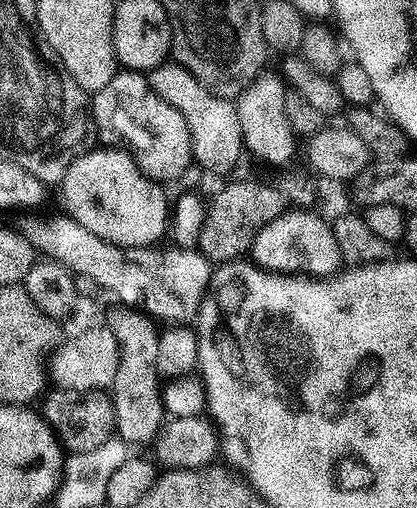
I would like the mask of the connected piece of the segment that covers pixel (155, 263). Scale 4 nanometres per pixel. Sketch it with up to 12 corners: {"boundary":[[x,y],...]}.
{"boundary":[[69,215],[33,248],[161,323],[196,322],[214,266],[124,249]]}

